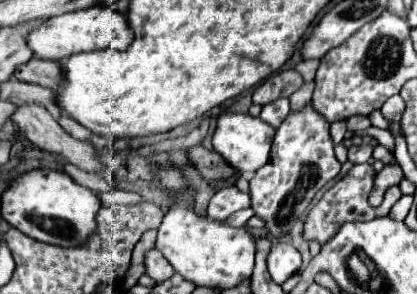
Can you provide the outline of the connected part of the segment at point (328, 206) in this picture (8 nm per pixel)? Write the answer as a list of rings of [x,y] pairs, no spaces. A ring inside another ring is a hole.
[[[369,163],[353,165],[353,169],[343,179],[339,179],[333,187],[329,187],[323,193],[323,197],[319,199],[319,203],[309,211],[309,215],[303,221],[303,239],[307,243],[319,241],[321,245],[325,245],[329,239],[335,237],[337,229],[343,223],[349,223],[349,221],[371,221],[371,219],[377,219],[377,217],[387,217],[391,207],[401,199],[401,189],[399,187],[389,187],[389,191],[385,193],[385,201],[379,207],[371,207],[367,203],[367,197],[369,197],[371,189],[373,189],[373,179],[375,179],[375,171],[373,171],[373,167]]]

